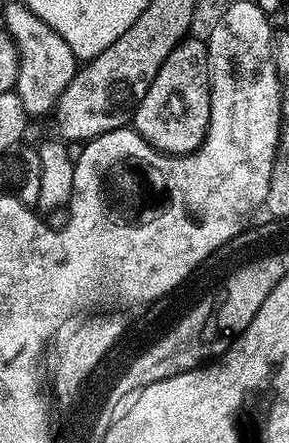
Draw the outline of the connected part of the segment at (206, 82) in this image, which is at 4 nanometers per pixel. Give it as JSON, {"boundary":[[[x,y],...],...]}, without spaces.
{"boundary":[[[188,36],[175,47],[175,51],[161,64],[157,76],[145,92],[141,104],[135,110],[133,128],[162,154],[182,156],[191,154],[205,140],[211,119],[211,68],[207,65],[207,44],[202,37]]]}

